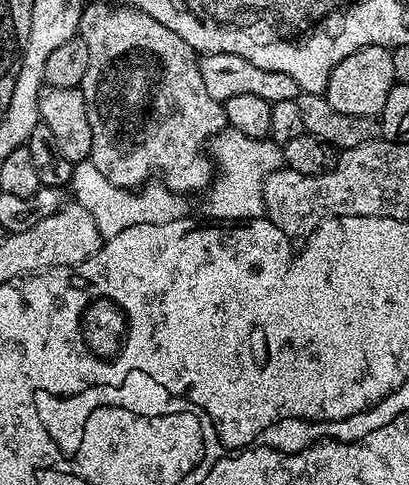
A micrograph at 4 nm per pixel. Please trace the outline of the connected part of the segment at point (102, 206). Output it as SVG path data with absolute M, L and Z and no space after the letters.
M91 161L76 164L73 169L73 181L71 184L72 198L95 217L95 225L99 229L102 240L115 237L123 233L123 229L131 229L135 225L155 225L166 223L176 219L186 218L184 194L170 191L160 182L149 181L140 189L126 189L116 187Z

